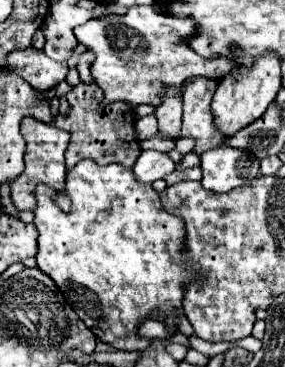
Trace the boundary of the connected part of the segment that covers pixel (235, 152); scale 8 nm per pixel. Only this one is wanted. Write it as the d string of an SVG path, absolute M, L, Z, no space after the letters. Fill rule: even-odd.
M233 147L209 149L201 155L201 185L215 193L227 193L239 185L247 185L259 175L259 159L253 153Z

